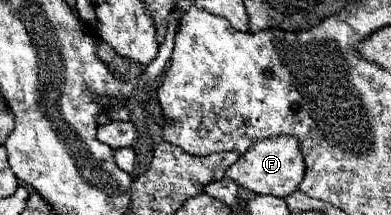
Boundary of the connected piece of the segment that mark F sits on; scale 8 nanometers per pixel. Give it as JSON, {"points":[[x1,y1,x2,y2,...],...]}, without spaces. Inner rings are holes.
{"points":[[274,136,274,138,260,140,252,148,248,148,240,156,240,160,236,160,226,170,226,178,234,180,238,186,242,186,254,194,270,194,270,196,286,198,300,188,304,170,306,168,304,168,298,140,294,136]]}

